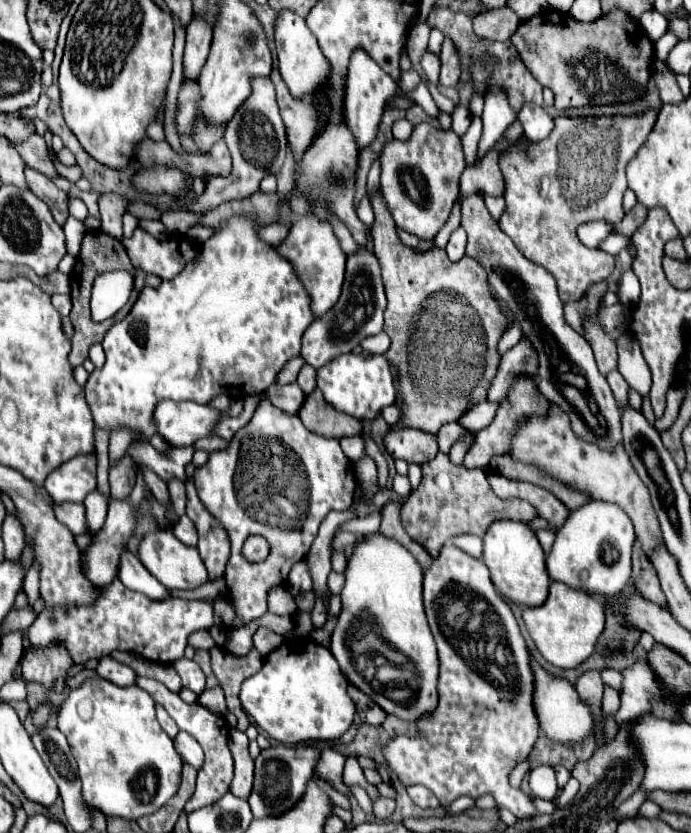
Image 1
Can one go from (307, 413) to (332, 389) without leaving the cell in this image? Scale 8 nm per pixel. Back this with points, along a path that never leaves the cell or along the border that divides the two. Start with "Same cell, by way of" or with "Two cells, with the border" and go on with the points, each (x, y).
Two cells, with the border (318, 388), (323, 393), (325, 400), (335, 410), (344, 412), (365, 424)

